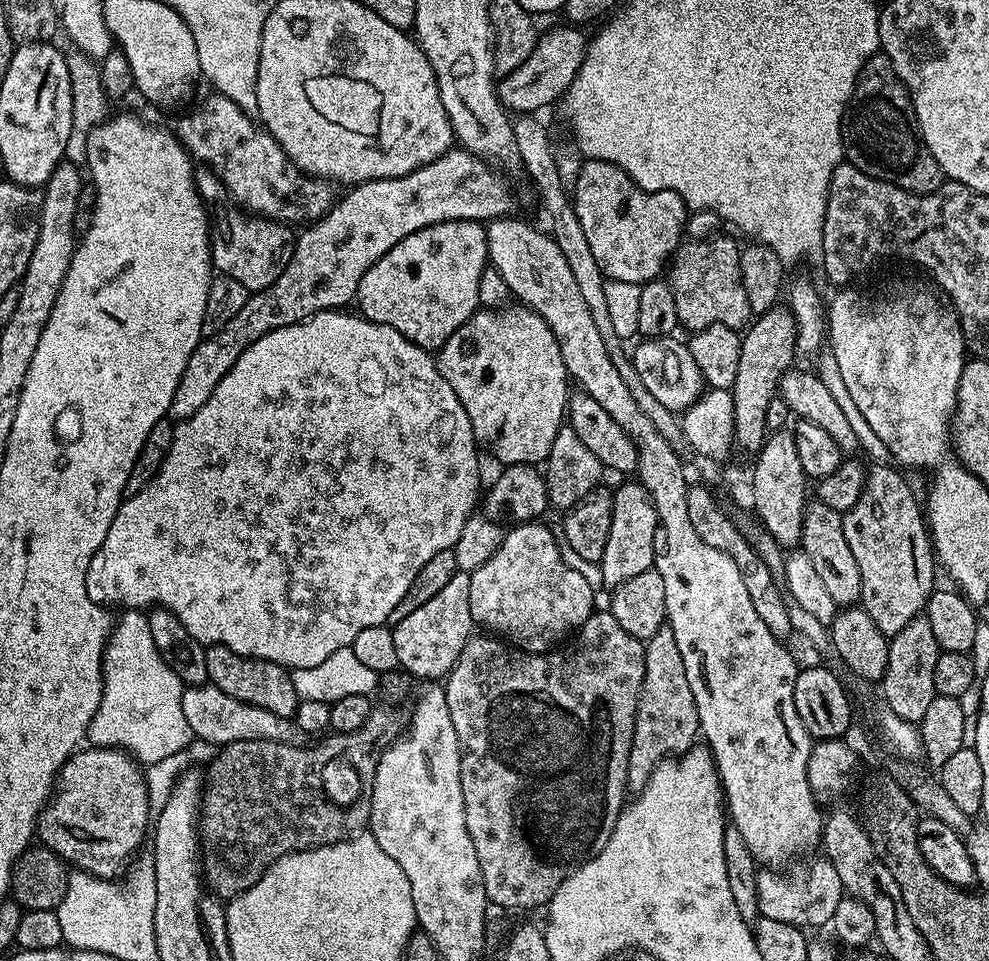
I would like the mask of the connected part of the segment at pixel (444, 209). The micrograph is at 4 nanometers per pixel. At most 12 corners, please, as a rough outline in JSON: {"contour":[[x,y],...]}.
{"contour":[[456,146],[347,189],[286,270],[190,354],[168,416],[198,414],[258,338],[352,304],[395,244],[509,215]]}

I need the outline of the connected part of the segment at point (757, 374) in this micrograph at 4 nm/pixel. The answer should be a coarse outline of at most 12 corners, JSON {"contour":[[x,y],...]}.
{"contour":[[796,319],[747,325],[730,389],[732,439],[760,451],[771,400],[797,359]]}

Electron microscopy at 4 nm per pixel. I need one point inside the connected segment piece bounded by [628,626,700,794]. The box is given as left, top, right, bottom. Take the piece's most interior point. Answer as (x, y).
(666, 725)

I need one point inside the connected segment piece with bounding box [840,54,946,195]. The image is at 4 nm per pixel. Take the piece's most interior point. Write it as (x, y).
(881, 136)

